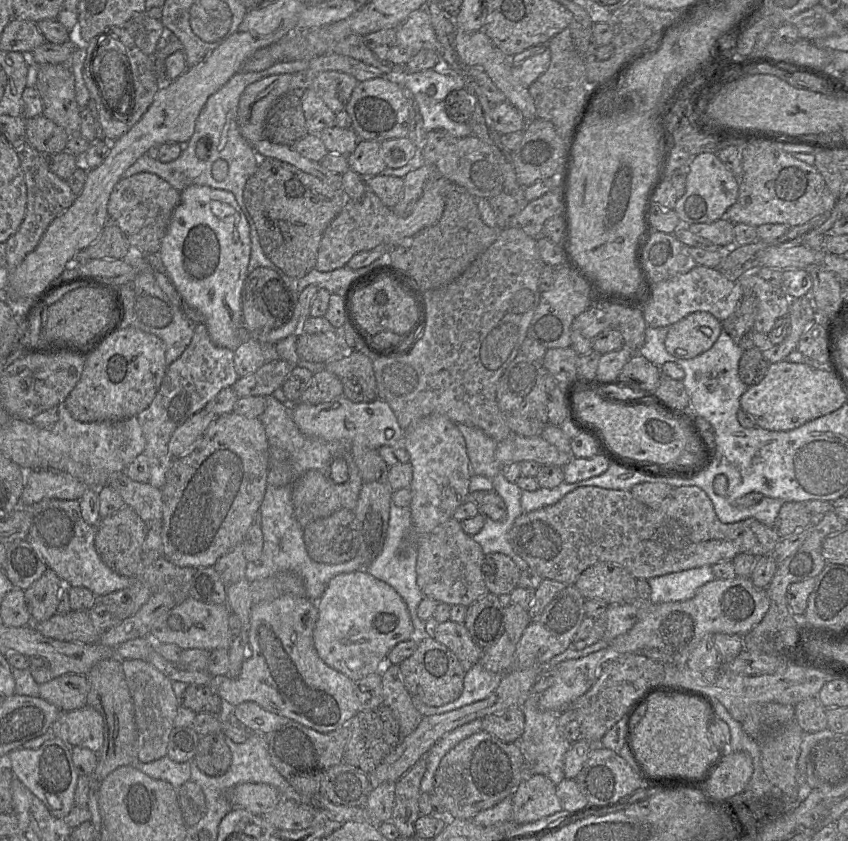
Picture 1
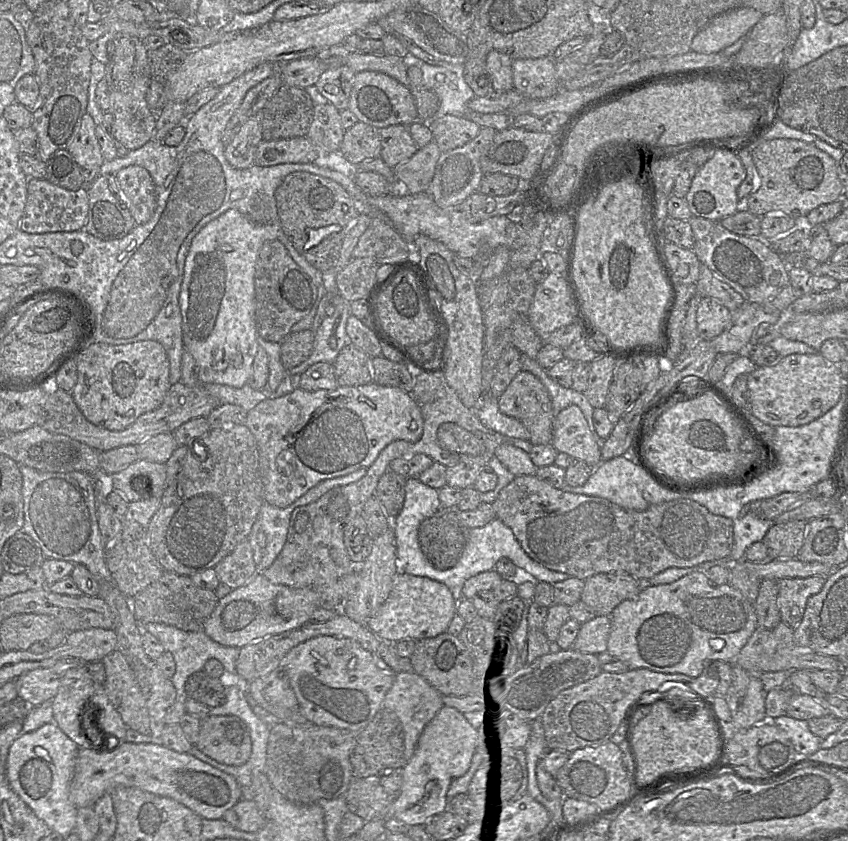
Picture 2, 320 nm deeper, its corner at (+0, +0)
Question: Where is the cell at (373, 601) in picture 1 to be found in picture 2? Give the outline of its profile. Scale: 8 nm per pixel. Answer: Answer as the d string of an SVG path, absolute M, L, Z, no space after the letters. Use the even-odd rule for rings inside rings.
M399 571L391 591L366 626L383 641L397 642L404 638L420 640L446 632L457 614L457 602L450 589L443 583L424 576Z

